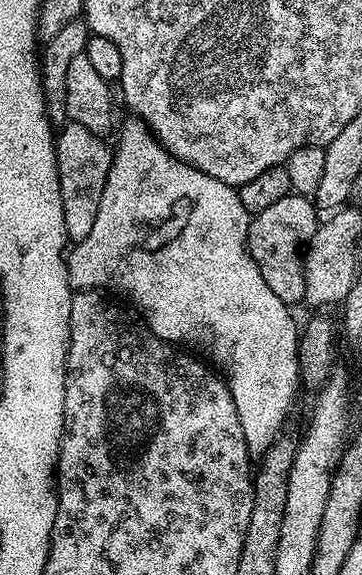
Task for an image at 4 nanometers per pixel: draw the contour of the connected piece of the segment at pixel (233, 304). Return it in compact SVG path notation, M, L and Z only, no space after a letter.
M130 118L130 121L123 126L122 133L120 132L121 128L117 133L117 136L119 135L118 148L116 144L113 149L114 164L108 170L108 182L104 186L104 198L100 198L100 211L96 213L96 223L88 233L88 238L77 241L69 249L66 256L70 287L74 290L107 290L106 288L111 288L112 291L127 296L142 311L143 318L141 317L141 319L152 334L156 334L168 344L175 346L191 344L192 347L199 348L203 352L201 355L215 369L220 370L221 375L228 381L232 402L236 402L236 415L240 418L240 430L244 430L246 448L251 457L261 458L268 450L268 446L272 446L272 442L278 439L283 431L282 423L286 420L286 411L289 410L290 403L294 400L294 391L300 388L298 374L300 328L299 325L294 325L294 316L290 313L293 312L291 305L280 302L280 298L276 298L276 294L272 294L268 282L264 282L264 274L260 274L256 262L251 258L249 250L246 249L246 235L248 234L251 213L244 210L244 202L240 202L238 197L238 188L235 185L220 182L208 174L204 174L200 169L193 168L191 164L183 164L181 160L171 156L166 147L158 141L158 137L141 119Z

